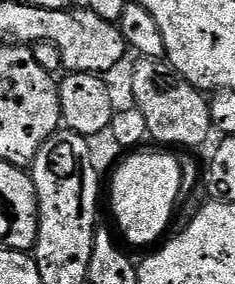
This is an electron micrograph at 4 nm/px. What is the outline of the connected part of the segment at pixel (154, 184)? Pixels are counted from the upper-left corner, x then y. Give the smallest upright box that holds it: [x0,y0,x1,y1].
[110,150,182,245]

